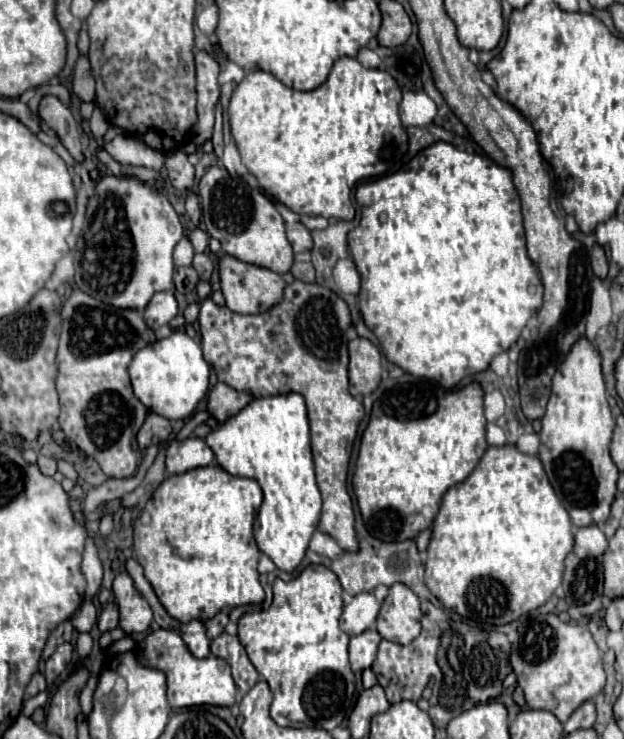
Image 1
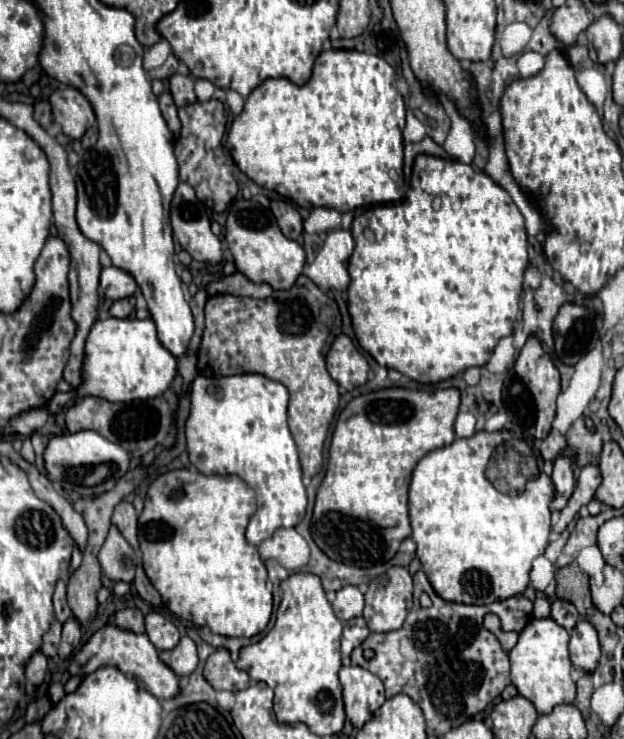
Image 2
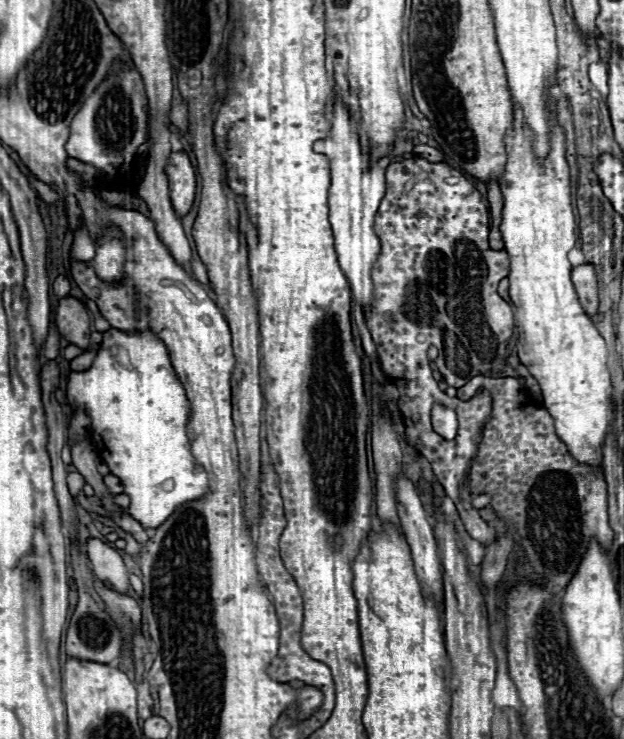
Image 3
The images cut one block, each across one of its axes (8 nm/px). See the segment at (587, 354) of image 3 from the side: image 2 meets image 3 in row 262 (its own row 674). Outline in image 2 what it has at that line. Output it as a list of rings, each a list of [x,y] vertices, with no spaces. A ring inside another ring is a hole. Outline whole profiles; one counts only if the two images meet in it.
[[[532,618],[528,626],[518,634],[518,644],[510,652],[510,676],[518,694],[528,698],[538,714],[550,714],[558,704],[570,704],[576,698],[576,686],[570,678],[572,662],[568,654],[570,634],[552,618]]]

